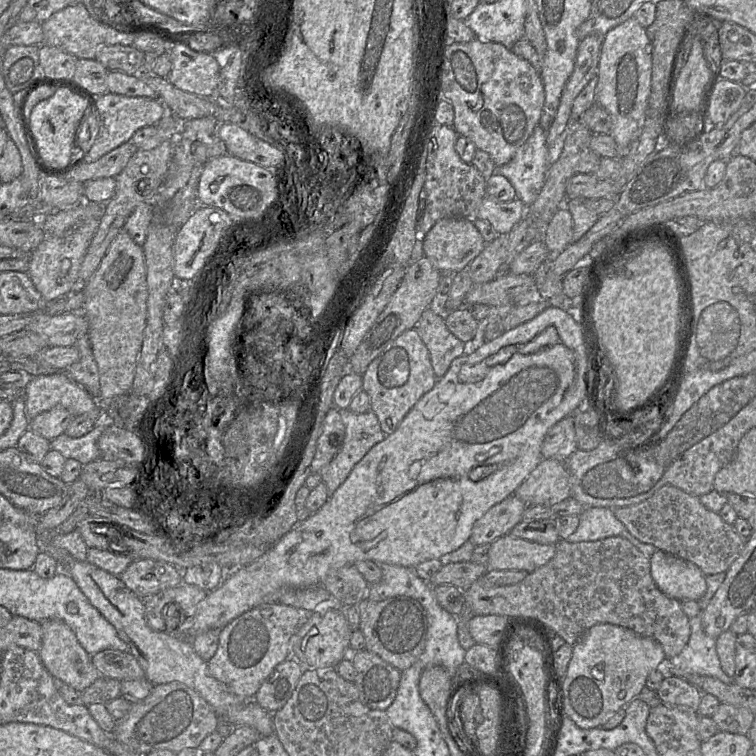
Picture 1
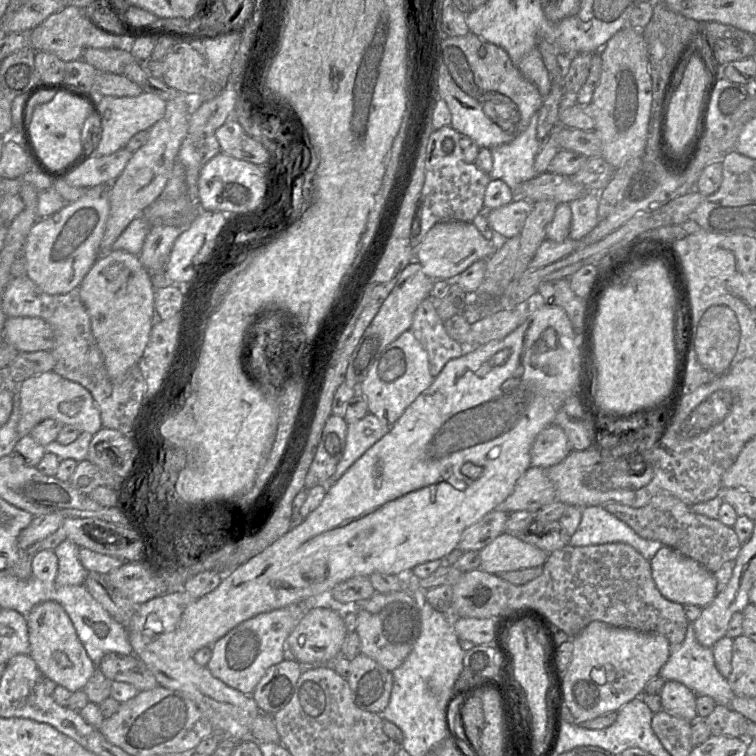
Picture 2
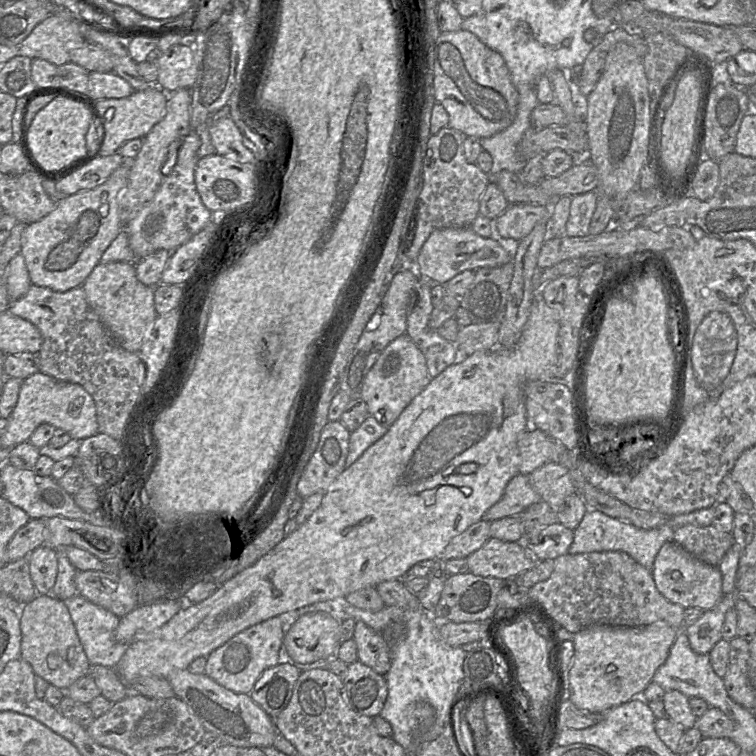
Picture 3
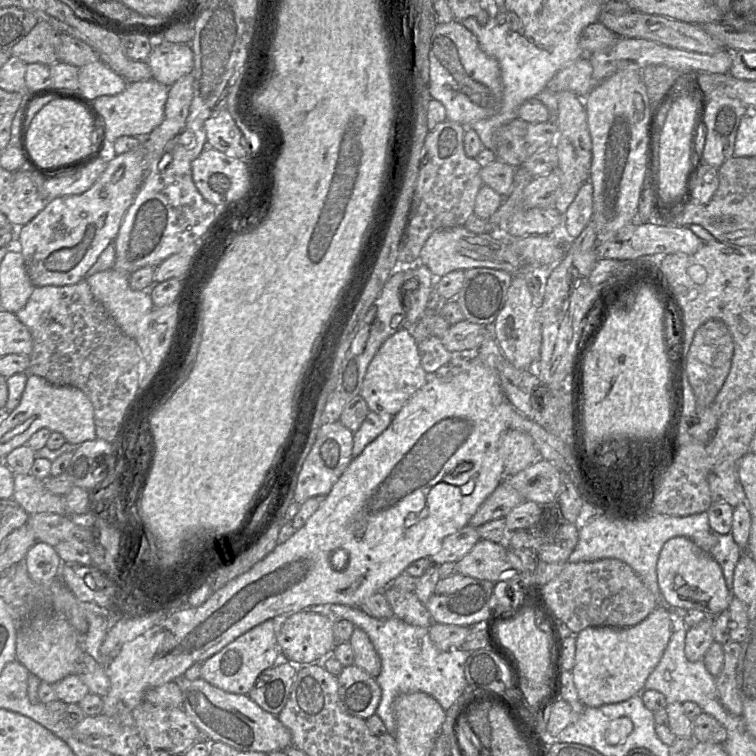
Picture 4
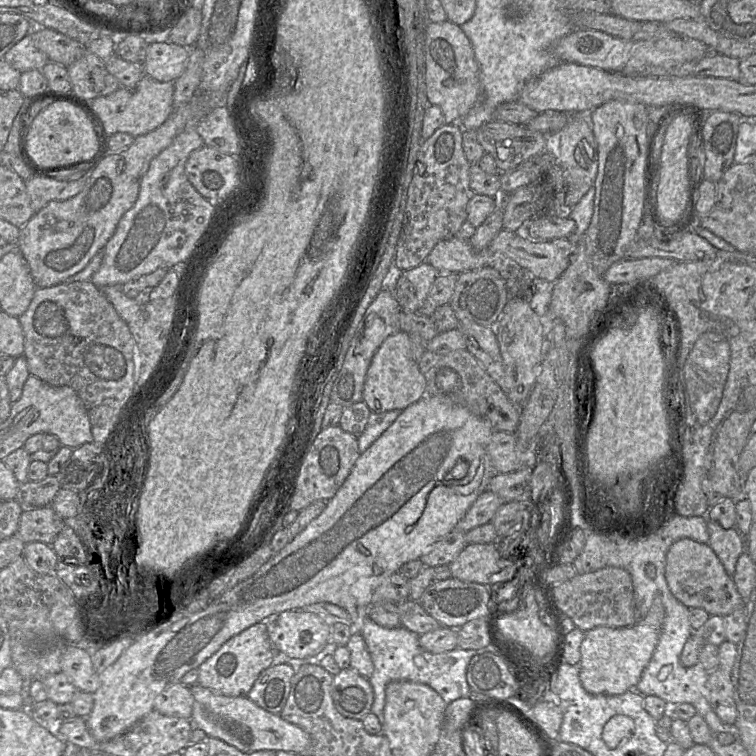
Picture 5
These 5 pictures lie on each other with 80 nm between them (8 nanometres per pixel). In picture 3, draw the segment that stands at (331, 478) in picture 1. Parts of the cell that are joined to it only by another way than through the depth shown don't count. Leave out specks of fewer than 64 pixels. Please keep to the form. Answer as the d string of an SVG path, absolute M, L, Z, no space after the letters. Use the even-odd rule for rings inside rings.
M369 415L356 430L350 433L345 467L351 466L366 449L383 437L388 429L389 427L383 426L375 417Z

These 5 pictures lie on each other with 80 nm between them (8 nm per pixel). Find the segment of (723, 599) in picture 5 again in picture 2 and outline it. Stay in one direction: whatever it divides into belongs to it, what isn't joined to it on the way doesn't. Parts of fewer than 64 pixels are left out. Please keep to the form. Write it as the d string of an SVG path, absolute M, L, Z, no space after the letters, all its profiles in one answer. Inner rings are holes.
M662 546L650 561L653 581L663 597L682 605L708 606L718 594L714 573L678 551Z

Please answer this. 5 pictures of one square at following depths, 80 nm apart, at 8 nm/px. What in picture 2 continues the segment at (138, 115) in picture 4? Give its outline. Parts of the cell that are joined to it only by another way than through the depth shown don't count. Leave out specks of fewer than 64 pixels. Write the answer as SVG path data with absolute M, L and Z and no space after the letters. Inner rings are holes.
M143 92L135 97L97 96L98 109L102 116L102 136L96 156L110 155L122 148L136 133L149 130L165 114L166 101L153 93Z

